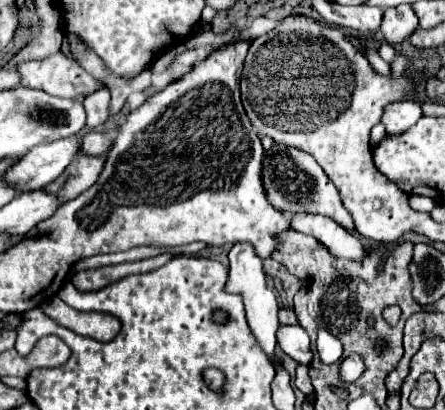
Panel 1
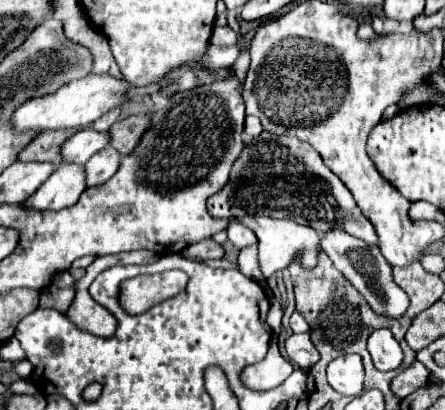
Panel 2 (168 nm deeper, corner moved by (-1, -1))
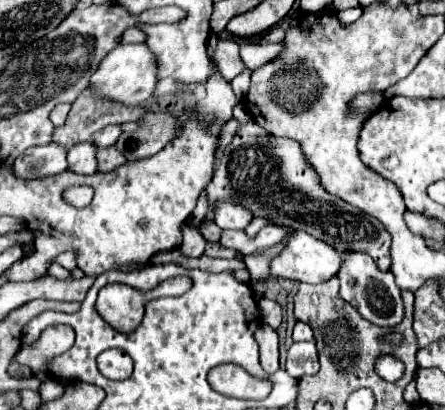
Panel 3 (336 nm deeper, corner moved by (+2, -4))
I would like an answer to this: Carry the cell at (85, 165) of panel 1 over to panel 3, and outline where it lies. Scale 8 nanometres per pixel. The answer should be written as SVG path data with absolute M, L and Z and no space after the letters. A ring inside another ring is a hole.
M112 145L108 149L98 149L98 171L114 171L116 167L124 165L126 157Z

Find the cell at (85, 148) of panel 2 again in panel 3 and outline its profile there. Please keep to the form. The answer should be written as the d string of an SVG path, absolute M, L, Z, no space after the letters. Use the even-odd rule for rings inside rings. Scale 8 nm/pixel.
M108 125L102 131L98 131L98 133L92 135L92 143L98 145L98 147L110 147L110 145L114 145L118 141L120 133L122 133L120 125Z

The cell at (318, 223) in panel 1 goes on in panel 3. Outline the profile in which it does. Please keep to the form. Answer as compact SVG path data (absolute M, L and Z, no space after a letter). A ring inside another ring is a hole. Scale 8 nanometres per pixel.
M344 253L344 265L338 273L338 279L340 279L340 297L348 301L352 307L356 307L364 319L380 327L394 327L404 317L400 289L396 287L392 273L390 271L382 273L372 261L372 257L368 257L366 253Z

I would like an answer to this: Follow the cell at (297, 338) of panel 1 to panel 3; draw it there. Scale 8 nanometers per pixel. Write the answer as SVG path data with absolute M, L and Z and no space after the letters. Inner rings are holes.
M302 341L302 343L294 343L290 347L288 359L286 359L288 375L300 379L304 375L316 375L318 369L320 369L320 363L318 363L318 353L316 353L314 341Z

